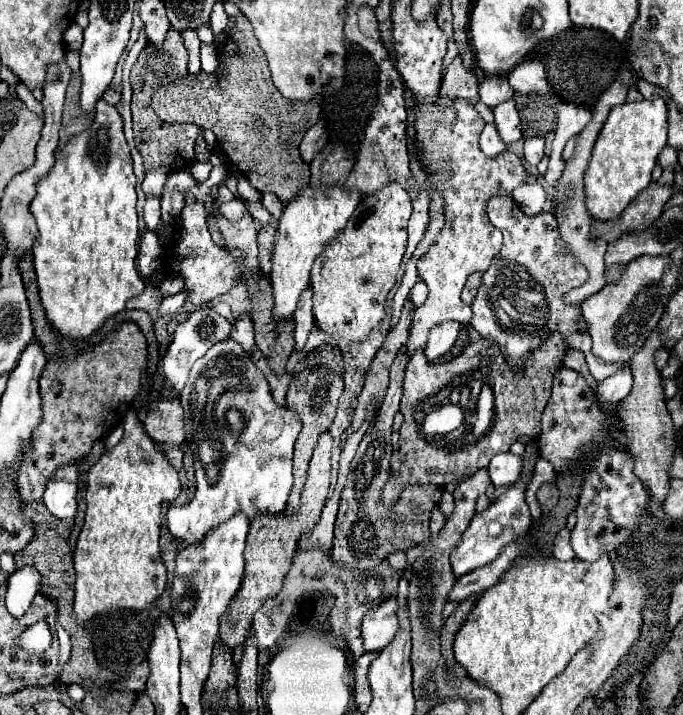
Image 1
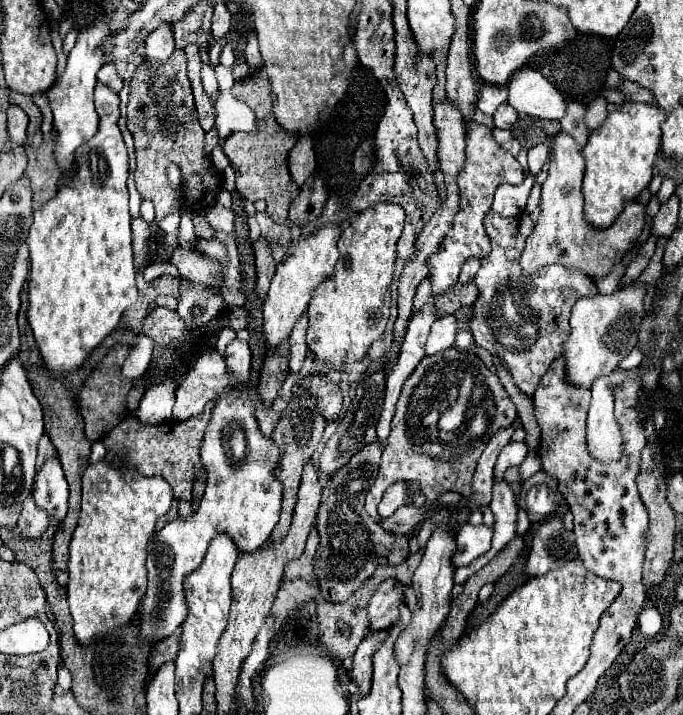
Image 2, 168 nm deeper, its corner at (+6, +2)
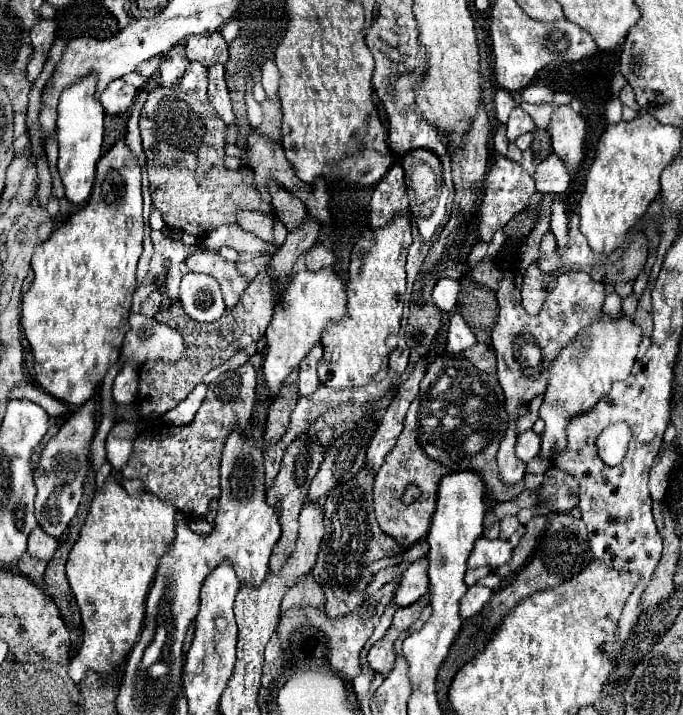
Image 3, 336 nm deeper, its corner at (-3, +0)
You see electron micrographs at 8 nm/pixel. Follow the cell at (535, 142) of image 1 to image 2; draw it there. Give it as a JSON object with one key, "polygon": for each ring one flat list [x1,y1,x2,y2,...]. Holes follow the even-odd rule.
{"polygon":[[544,143,532,147,528,151,528,167,530,167,528,171,530,171,530,175,540,173,542,167,544,167,544,163,546,163,546,159,548,159,548,147]]}

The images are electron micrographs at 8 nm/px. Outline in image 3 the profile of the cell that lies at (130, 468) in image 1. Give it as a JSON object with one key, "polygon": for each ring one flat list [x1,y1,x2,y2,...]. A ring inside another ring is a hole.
{"polygon":[[109,475,101,491,95,493,81,535,73,545,67,561,67,581,81,609,83,623,83,647,69,665,69,677,75,683,79,683,89,669,103,675,109,673,113,665,123,661,123,657,139,641,139,631,145,615,145,597,151,587,159,555,175,537,175,513,177,507,171,501,163,501,149,491,129,495,113,475]]}

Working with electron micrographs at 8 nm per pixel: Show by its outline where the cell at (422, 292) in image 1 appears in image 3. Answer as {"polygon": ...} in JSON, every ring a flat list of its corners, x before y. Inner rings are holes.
{"polygon":[[439,279,435,289,433,289,433,301,441,311,455,311,457,303,457,293,459,293,459,283,453,279]]}

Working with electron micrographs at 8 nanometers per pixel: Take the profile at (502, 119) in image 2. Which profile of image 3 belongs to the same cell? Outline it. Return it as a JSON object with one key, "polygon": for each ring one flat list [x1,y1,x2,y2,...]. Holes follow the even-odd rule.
{"polygon":[[515,107,509,115,509,121,507,121,507,139,515,141,519,135,529,133,533,129,535,129,533,119,521,107]]}

